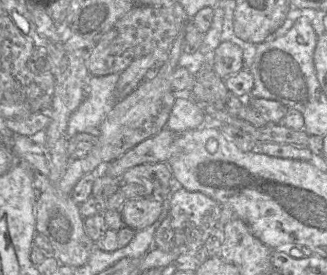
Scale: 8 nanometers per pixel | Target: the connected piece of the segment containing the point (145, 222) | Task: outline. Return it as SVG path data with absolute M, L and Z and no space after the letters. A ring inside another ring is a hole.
M145 197L127 200L120 211L124 225L134 231L140 231L151 226L161 214L162 201L165 198Z

